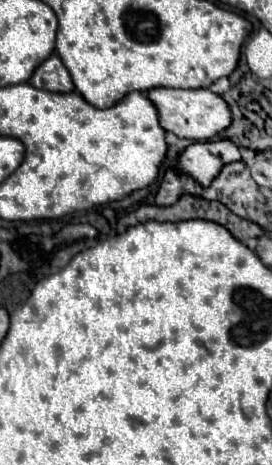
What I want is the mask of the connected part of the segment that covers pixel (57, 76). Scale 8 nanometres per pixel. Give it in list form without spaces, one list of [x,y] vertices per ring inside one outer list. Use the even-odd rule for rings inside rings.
[[[51,54],[51,56],[33,72],[29,84],[35,86],[35,88],[49,90],[49,92],[71,92],[71,90],[75,90],[67,68],[63,66],[63,62],[61,62],[61,58],[59,58],[57,54]]]

